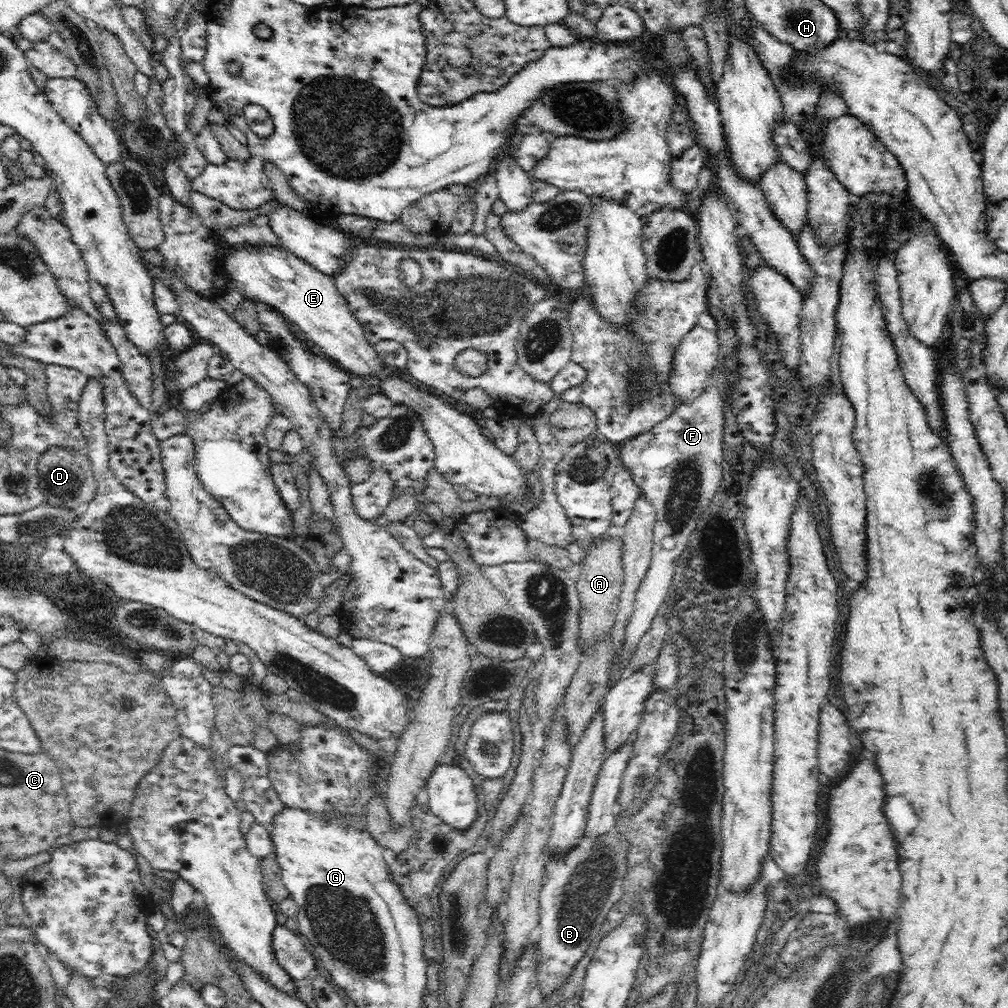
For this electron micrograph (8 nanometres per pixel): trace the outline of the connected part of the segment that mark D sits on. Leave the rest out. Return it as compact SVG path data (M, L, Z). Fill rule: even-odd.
M50 446L42 453L37 465L39 489L52 506L76 510L82 503L88 503L97 491L97 482L87 455L66 446Z

